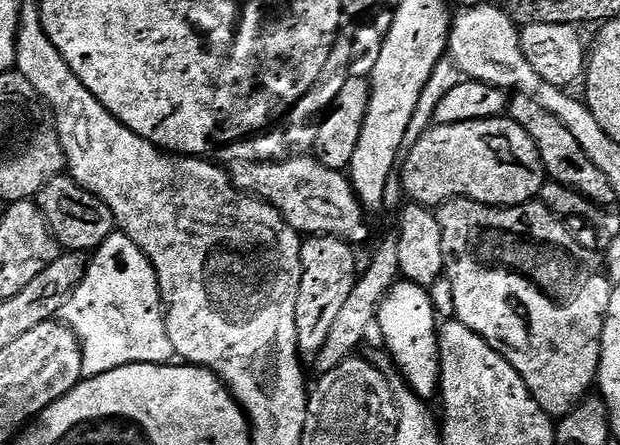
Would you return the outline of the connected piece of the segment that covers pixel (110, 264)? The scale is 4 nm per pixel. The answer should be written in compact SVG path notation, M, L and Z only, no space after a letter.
M122 233L108 234L92 255L95 256L86 264L82 281L66 296L61 316L79 342L84 376L109 373L134 363L170 364L176 354L160 320L158 323L147 319L143 311L131 311L131 298L143 307L147 303L147 290L153 287L155 268L147 255Z

